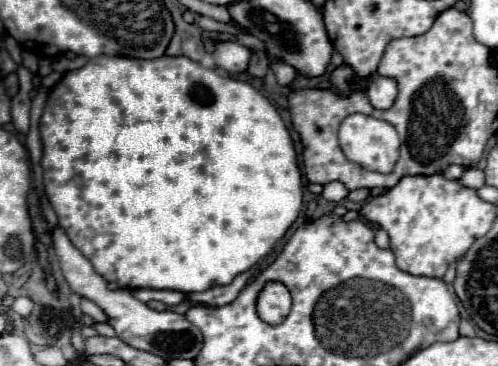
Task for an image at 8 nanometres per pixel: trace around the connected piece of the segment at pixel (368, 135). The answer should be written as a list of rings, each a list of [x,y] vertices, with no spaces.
[[[350,114],[342,120],[338,138],[340,138],[340,146],[346,154],[346,158],[360,164],[366,170],[392,172],[394,164],[400,158],[400,136],[394,130],[394,126],[388,124],[386,120],[378,120],[378,118],[372,118],[366,114]]]

